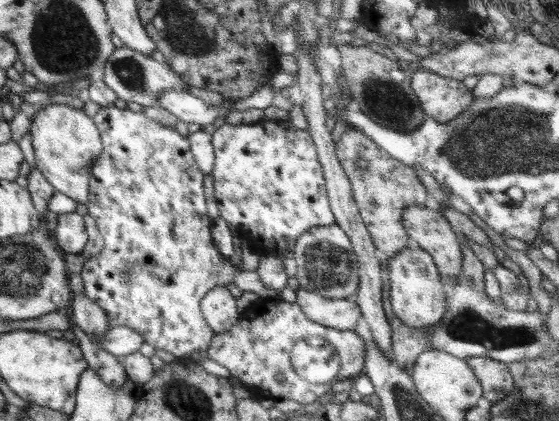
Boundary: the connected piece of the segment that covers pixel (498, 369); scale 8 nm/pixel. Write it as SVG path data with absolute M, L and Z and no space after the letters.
M469 357L466 362L482 386L482 396L495 403L509 396L514 389L514 378L507 363L487 357Z

